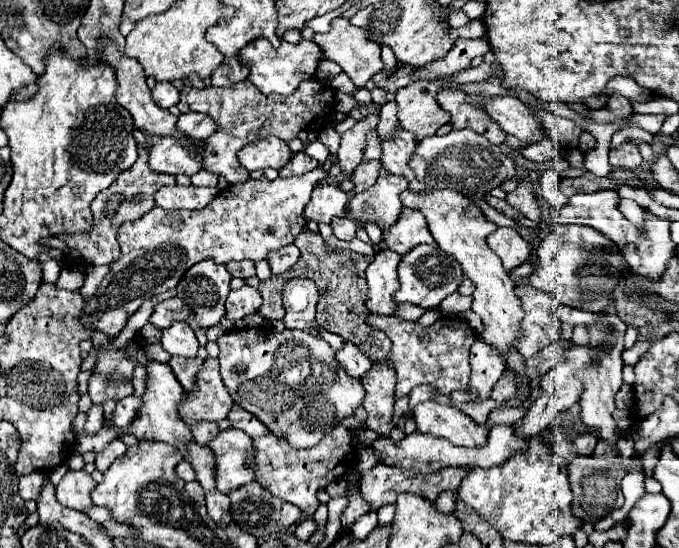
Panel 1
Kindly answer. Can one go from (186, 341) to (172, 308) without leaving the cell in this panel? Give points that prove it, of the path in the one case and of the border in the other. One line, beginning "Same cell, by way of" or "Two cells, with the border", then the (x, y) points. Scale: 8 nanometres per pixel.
Two cells, with the border (162, 330), (166, 329), (167, 327), (170, 327), (174, 322), (182, 321), (187, 322), (189, 324)

